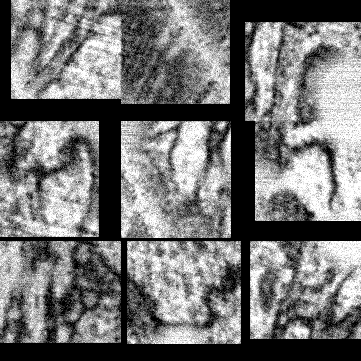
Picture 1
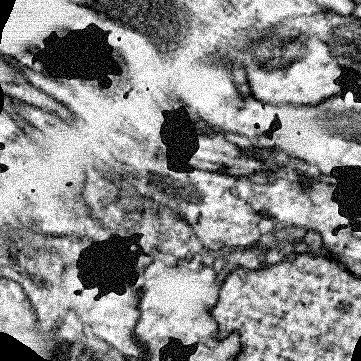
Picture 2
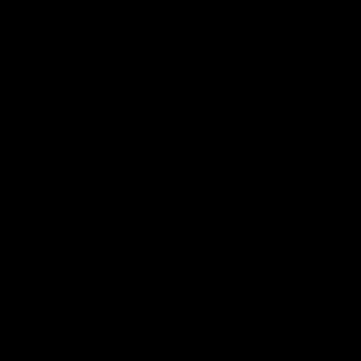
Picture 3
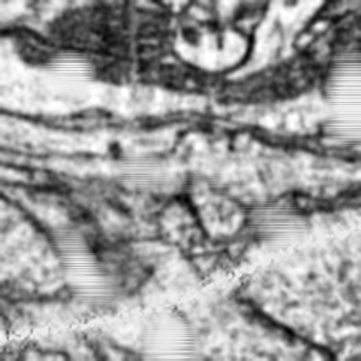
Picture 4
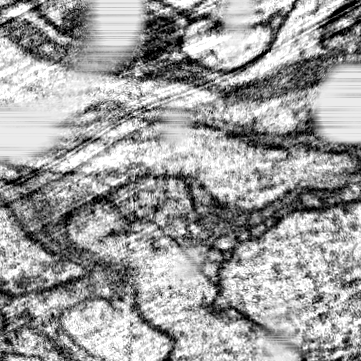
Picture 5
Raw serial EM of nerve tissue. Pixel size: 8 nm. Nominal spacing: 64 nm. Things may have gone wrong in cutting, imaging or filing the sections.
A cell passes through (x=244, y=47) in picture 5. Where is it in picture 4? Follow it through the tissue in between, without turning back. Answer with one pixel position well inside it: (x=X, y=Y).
(x=209, y=50)

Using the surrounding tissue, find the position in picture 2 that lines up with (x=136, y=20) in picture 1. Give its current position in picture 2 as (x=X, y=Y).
(x=148, y=7)

